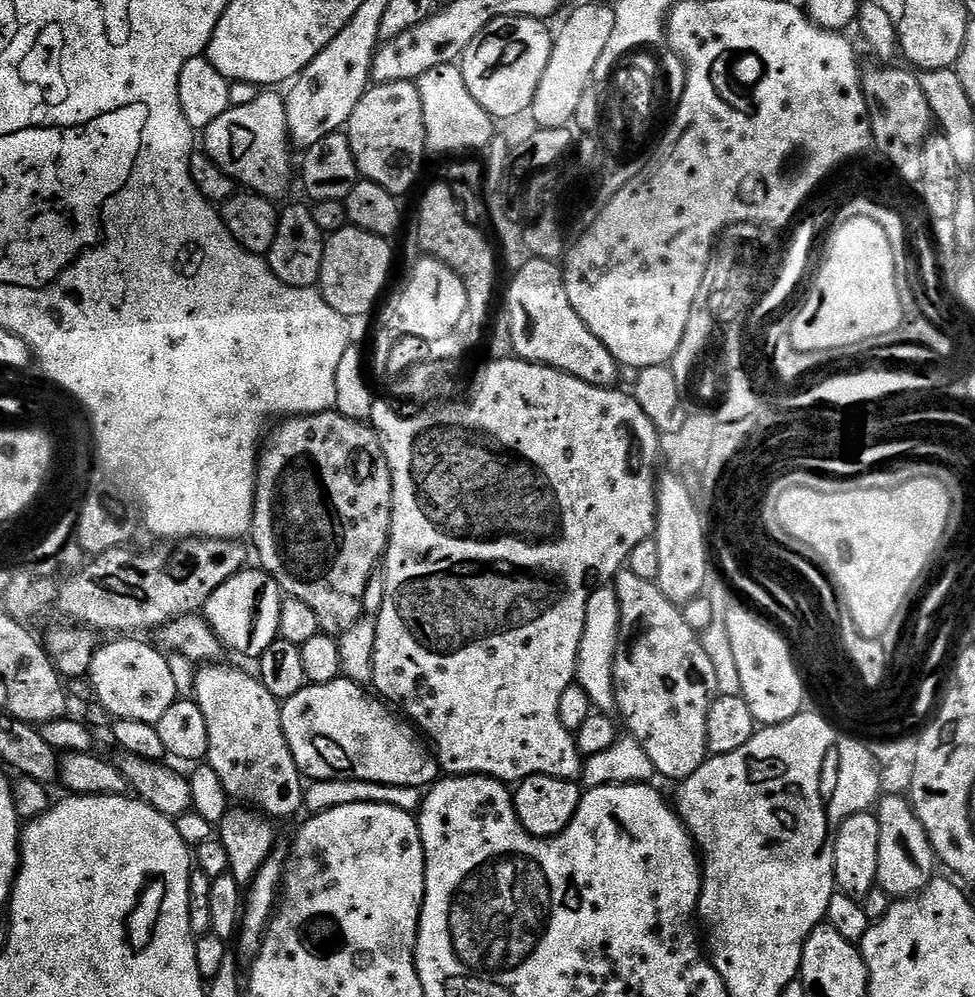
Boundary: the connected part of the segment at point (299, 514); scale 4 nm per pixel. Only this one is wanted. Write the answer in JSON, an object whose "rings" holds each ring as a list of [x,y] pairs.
{"rings":[[[338,411],[319,412],[313,416],[289,416],[281,419],[275,427],[267,433],[266,439],[263,441],[262,451],[256,466],[256,501],[254,502],[250,533],[250,541],[252,540],[253,544],[251,547],[254,549],[255,559],[256,556],[260,559],[259,567],[268,575],[273,576],[287,595],[306,602],[306,606],[310,606],[310,610],[314,610],[321,633],[325,636],[339,638],[343,636],[346,630],[350,630],[350,626],[357,624],[365,615],[363,595],[366,594],[366,586],[369,579],[374,575],[377,566],[383,561],[384,553],[388,550],[388,535],[392,525],[390,468],[382,454],[382,446],[379,438],[376,437],[375,430],[365,421],[351,420]]]}

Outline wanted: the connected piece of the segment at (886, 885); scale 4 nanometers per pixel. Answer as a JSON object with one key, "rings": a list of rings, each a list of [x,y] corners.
{"rings":[[[885,794],[878,800],[874,808],[874,815],[878,822],[878,874],[876,883],[878,887],[891,898],[917,896],[933,879],[938,861],[934,849],[930,846],[930,838],[916,816],[916,811],[903,795]]]}

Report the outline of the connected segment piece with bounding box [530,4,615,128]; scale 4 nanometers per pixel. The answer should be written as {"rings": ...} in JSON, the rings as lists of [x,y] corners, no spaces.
{"rings":[[[584,4],[565,18],[560,32],[558,28],[555,33],[550,62],[546,74],[542,74],[542,82],[538,82],[530,109],[536,128],[566,128],[575,121],[578,102],[582,102],[582,94],[593,83],[592,71],[613,33],[614,20],[614,7],[604,4]]]}

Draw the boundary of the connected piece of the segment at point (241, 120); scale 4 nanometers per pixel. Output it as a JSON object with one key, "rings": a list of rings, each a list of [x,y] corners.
{"rings":[[[264,90],[254,102],[246,106],[231,107],[222,114],[222,118],[214,118],[208,128],[203,129],[204,144],[203,151],[214,163],[220,167],[237,185],[245,184],[249,193],[257,196],[264,196],[266,199],[276,202],[279,196],[284,196],[288,192],[288,187],[292,184],[292,152],[288,138],[288,123],[286,122],[285,97],[280,96],[276,90]]]}

